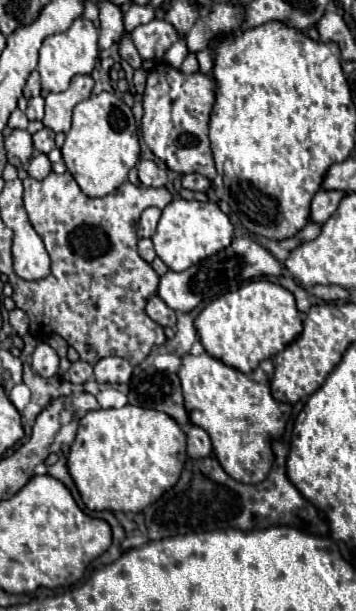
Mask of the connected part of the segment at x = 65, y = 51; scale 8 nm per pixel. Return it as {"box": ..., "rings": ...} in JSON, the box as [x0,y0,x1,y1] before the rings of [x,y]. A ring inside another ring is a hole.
{"box":[37,18,99,92],"rings":[[[77,18],[67,32],[51,34],[51,36],[47,36],[43,40],[43,46],[39,50],[39,66],[37,66],[37,70],[41,74],[43,90],[47,90],[47,92],[63,92],[63,90],[67,90],[73,76],[91,74],[97,58],[99,58],[97,30],[89,20]]]}

